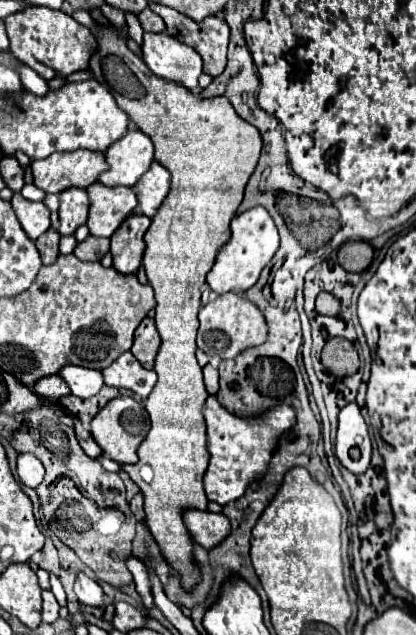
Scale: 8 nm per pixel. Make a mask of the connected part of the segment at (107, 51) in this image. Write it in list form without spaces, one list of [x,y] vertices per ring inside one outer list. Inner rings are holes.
[[[96,22],[92,34],[98,42],[98,50],[90,58],[94,78],[104,86],[116,86],[116,92],[112,90],[116,104],[126,110],[130,120],[136,122],[142,132],[150,134],[156,150],[154,158],[166,166],[172,176],[170,192],[158,208],[158,214],[152,218],[152,226],[144,234],[146,252],[142,262],[148,282],[156,292],[156,326],[162,338],[154,364],[158,382],[146,400],[146,412],[150,414],[152,426],[138,448],[140,460],[122,466],[122,470],[128,472],[144,492],[146,524],[150,524],[150,532],[168,564],[182,574],[182,586],[190,590],[198,580],[198,570],[194,566],[192,538],[182,522],[182,512],[186,508],[206,510],[208,500],[202,488],[202,478],[210,460],[204,422],[208,392],[202,368],[194,356],[202,294],[200,286],[206,282],[206,274],[212,268],[216,254],[230,240],[230,220],[234,218],[242,202],[244,186],[258,164],[262,136],[256,126],[248,124],[234,112],[234,106],[226,96],[202,98],[192,94],[180,82],[170,82],[150,74],[144,60],[126,46],[126,30],[116,30],[114,26]],[[144,464],[150,464],[154,470],[152,484],[144,484],[140,478],[140,466]]]

